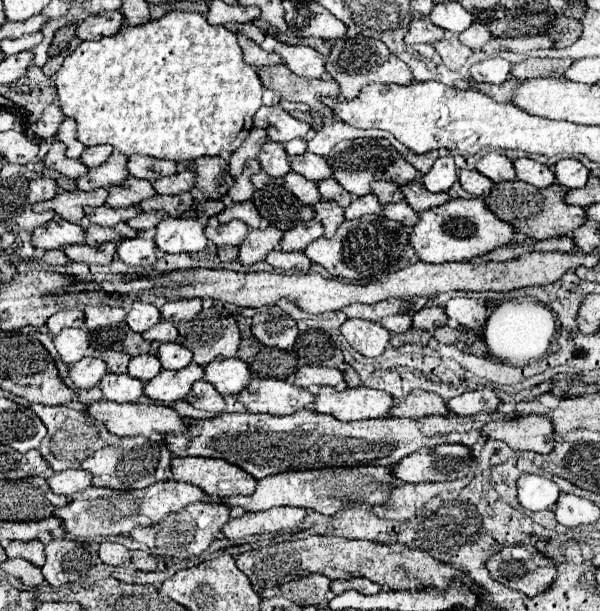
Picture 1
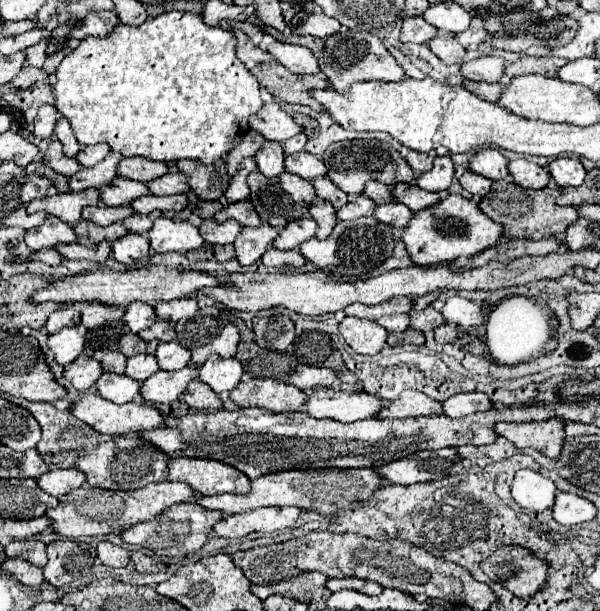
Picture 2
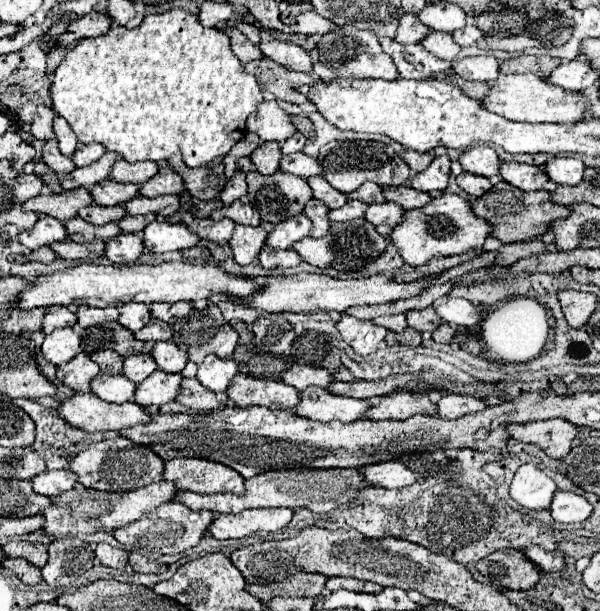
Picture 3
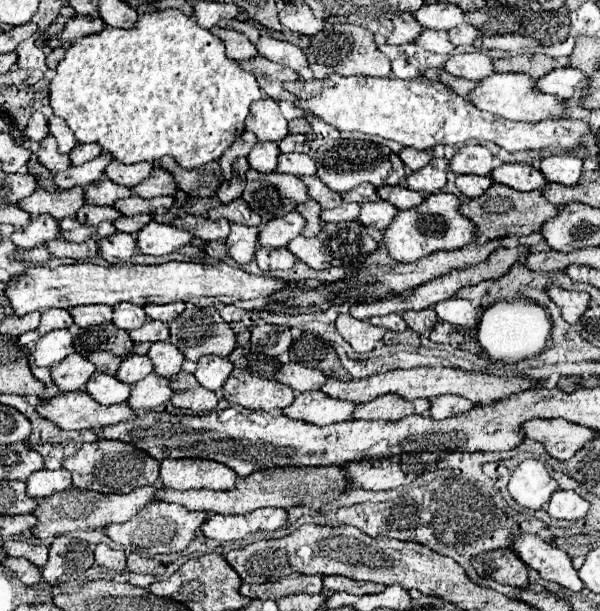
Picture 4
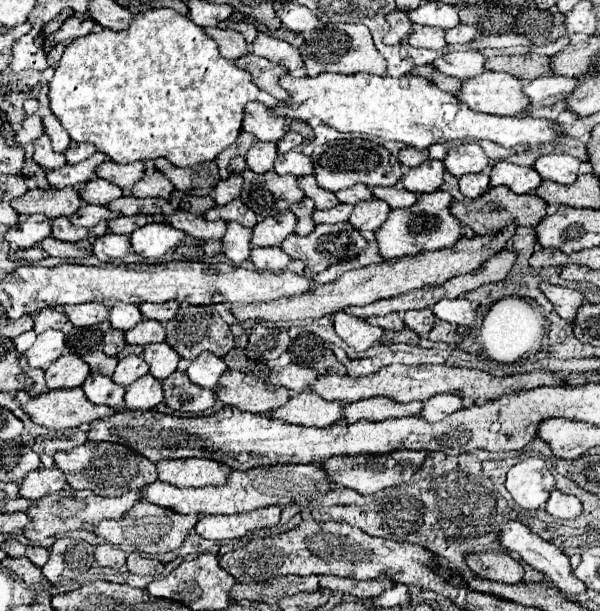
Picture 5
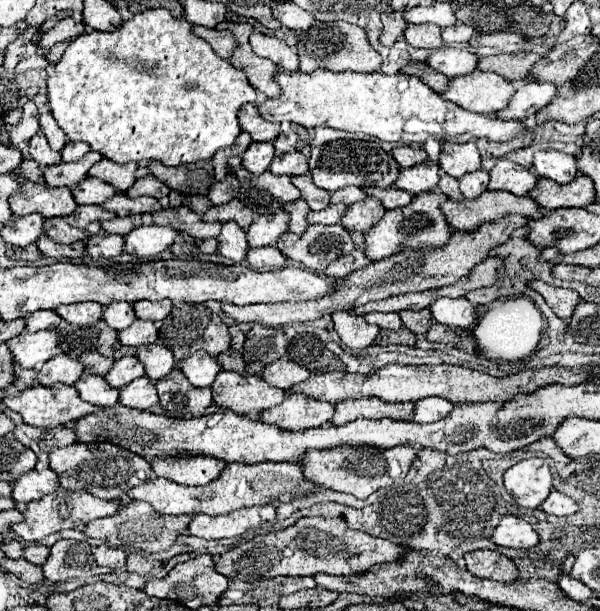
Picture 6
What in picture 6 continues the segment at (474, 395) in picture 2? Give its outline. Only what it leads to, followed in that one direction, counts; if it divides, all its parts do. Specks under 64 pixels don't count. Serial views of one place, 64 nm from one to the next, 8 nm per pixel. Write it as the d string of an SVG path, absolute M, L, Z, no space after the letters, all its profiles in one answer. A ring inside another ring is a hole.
M424 398L420 402L414 404L414 414L412 414L412 422L418 424L428 424L428 422L436 422L440 418L444 418L448 412L452 412L454 404L444 400L444 398Z

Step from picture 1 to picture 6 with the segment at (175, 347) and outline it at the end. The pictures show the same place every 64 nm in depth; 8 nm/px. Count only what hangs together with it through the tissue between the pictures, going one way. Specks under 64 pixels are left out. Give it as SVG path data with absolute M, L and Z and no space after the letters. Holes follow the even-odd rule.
M160 344L140 346L136 358L144 364L144 376L150 376L150 380L164 378L176 364L172 352L168 348L162 348Z

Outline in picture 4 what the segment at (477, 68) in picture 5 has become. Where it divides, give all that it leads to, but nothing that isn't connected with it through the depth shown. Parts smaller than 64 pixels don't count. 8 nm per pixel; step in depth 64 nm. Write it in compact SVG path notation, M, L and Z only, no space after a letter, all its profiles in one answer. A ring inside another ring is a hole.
M470 52L470 54L452 54L444 62L444 70L452 76L466 78L466 80L482 80L494 72L492 60L482 52Z

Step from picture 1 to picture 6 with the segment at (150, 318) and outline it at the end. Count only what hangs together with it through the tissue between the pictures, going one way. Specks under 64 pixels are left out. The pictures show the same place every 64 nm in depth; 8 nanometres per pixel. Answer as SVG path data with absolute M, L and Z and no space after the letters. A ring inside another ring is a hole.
M116 302L116 304L108 304L102 312L102 320L114 328L114 330L122 330L128 328L134 320L134 312L132 312L132 304L128 302Z

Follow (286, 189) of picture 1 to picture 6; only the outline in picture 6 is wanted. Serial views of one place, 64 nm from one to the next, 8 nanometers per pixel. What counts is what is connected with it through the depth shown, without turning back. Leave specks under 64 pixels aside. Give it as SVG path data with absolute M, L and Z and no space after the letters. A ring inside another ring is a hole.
M240 168L236 172L236 180L240 182L238 200L256 214L276 212L276 206L284 206L286 202L300 198L298 188L290 182L288 176L276 176L270 170L256 176L248 174L246 168Z

